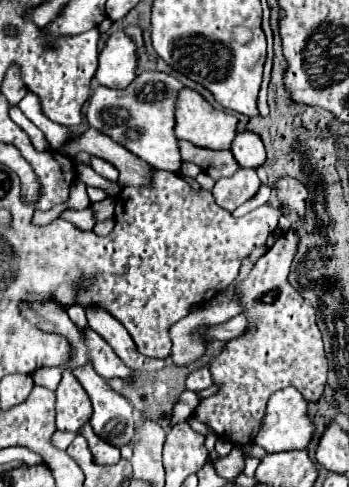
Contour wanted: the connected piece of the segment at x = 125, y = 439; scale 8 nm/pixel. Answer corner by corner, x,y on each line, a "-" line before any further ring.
90,363
84,365
84,367
76,367
76,369
74,369
74,375
76,375
76,379
82,383
82,387
86,389
86,393
88,393
88,397
90,397
90,401
92,401
94,413
92,413
90,425
92,425
94,433
96,433
100,439
108,441
110,445
114,445
114,447
128,445
128,443
132,441
134,429
136,429
136,427
134,427
134,415
132,415
134,409
132,409
130,401
128,401
126,397
122,397
120,393
112,391
112,387
108,385
108,381
106,381
104,377
100,377
100,375
94,371
94,367
92,367

